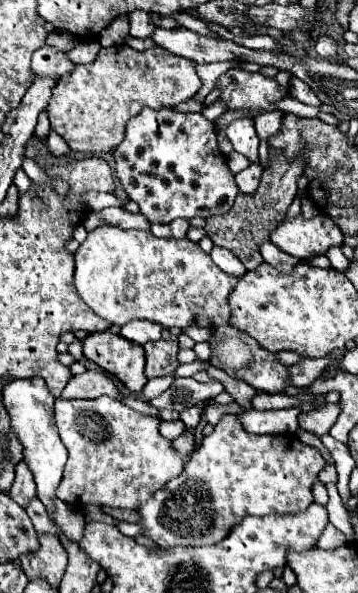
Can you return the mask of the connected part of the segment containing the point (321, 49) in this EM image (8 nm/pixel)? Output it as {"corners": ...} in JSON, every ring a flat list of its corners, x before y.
{"corners":[[318,37,316,41,316,53,324,59,336,59,336,51,338,51,338,43,332,37]]}

